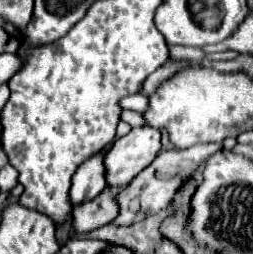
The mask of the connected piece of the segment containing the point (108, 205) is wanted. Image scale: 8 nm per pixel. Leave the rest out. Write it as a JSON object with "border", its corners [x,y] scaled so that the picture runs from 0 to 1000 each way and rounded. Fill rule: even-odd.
{"border":[[[415,736],[391,776],[289,815],[289,878],[281,878],[289,909],[352,917],[368,902],[391,902],[439,878],[439,862],[455,862],[455,839],[462,839],[462,799],[447,791],[447,768],[462,752],[470,744]]]}

